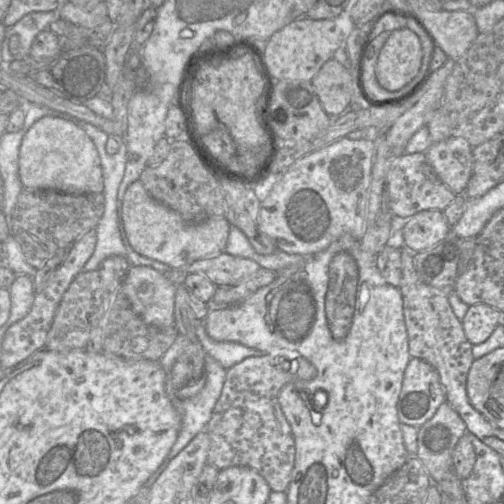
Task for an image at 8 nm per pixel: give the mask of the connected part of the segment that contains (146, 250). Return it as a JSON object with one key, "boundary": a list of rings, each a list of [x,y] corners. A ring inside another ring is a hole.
{"boundary":[[[140,180],[126,190],[122,203],[125,232],[132,248],[140,255],[166,264],[172,269],[225,251],[231,224],[225,217],[210,218],[200,223],[186,222],[176,211],[155,200]]]}

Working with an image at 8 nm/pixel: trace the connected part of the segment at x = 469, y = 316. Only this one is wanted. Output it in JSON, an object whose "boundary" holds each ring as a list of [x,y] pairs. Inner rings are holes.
{"boundary":[[[487,304],[470,305],[462,320],[463,330],[468,341],[472,345],[486,341],[497,327],[500,313]]]}

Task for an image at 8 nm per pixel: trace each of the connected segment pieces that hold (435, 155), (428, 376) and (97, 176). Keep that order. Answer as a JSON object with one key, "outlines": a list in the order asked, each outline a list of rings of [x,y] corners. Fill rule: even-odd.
{"outlines":[[[[462,137],[432,143],[425,151],[439,179],[457,196],[463,195],[473,169],[473,147]]],[[[410,358],[397,401],[402,424],[420,427],[446,401],[444,386],[436,369],[420,358]]],[[[44,116],[24,134],[19,150],[19,178],[24,189],[56,190],[66,194],[102,193],[104,181],[97,148],[77,123]]]]}

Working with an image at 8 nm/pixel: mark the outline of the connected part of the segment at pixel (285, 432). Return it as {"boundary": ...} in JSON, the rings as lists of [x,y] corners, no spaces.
{"boundary":[[[272,355],[247,357],[226,372],[226,380],[205,431],[210,437],[207,462],[219,470],[231,467],[250,467],[264,477],[271,491],[285,492],[291,481],[295,463],[295,441],[291,426],[285,418],[280,403],[282,387],[295,380],[310,380],[317,374],[315,366],[301,355]]]}

